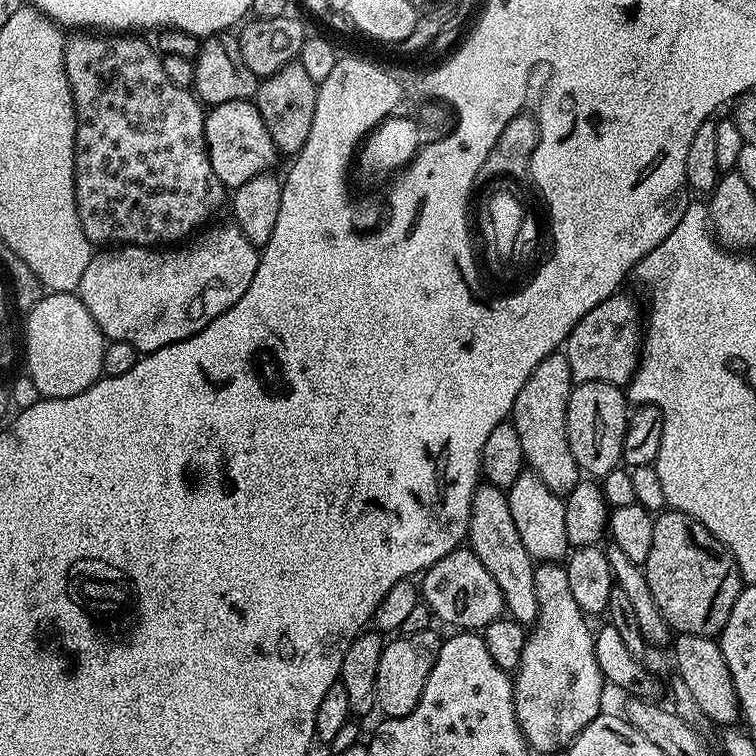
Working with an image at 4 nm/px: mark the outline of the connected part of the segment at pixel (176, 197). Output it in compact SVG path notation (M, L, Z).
M92 34L73 36L76 37L73 40L71 37L64 45L64 65L76 111L76 209L86 238L94 246L123 246L125 244L172 246L191 237L193 233L203 229L213 219L211 216L219 210L220 203L223 200L225 203L226 200L224 183L214 172L214 166L210 164L208 157L208 147L204 137L205 105L200 103L195 91L182 86L174 86L174 82L170 82L164 69L164 56L151 43L148 45L143 35L116 34L111 38L97 38Z

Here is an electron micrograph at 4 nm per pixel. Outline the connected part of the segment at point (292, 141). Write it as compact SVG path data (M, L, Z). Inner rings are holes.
M299 62L287 64L270 76L263 77L256 85L254 103L256 109L262 114L266 126L270 130L270 138L276 143L277 153L288 155L288 158L295 157L297 152L306 146L306 138L310 138L310 126L314 126L314 110L316 109L316 90L318 84L312 81L306 70Z

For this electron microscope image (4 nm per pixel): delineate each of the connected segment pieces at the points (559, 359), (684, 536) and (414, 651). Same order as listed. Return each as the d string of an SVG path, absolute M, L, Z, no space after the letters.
M563 351L552 352L526 378L526 386L518 394L512 407L510 423L518 430L518 439L522 441L525 465L554 490L561 498L567 497L574 486L580 483L582 473L574 462L574 454L570 454L568 427L566 426L566 410L568 395L572 392L574 381L570 374L570 362L566 362Z
M664 510L654 519L654 542L650 542L650 558L642 565L646 582L658 610L664 615L668 627L677 633L698 634L715 637L726 626L730 610L740 597L742 581L736 559L728 553L728 548L706 526L699 524L693 516L681 512Z
M431 627L418 634L397 635L385 643L376 679L376 702L385 717L405 716L418 706L418 698L422 698L422 690L426 690L426 678L430 678L430 670L434 670L441 643L442 636Z

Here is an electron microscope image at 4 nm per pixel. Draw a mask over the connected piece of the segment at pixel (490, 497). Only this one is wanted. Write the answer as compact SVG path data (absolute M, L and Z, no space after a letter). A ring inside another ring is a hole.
M487 482L477 487L470 506L466 544L480 559L482 566L490 570L494 582L498 582L498 590L502 590L507 615L521 626L535 624L536 616L540 613L534 586L536 564L526 546L522 546L522 538L518 538L505 489L495 488Z

